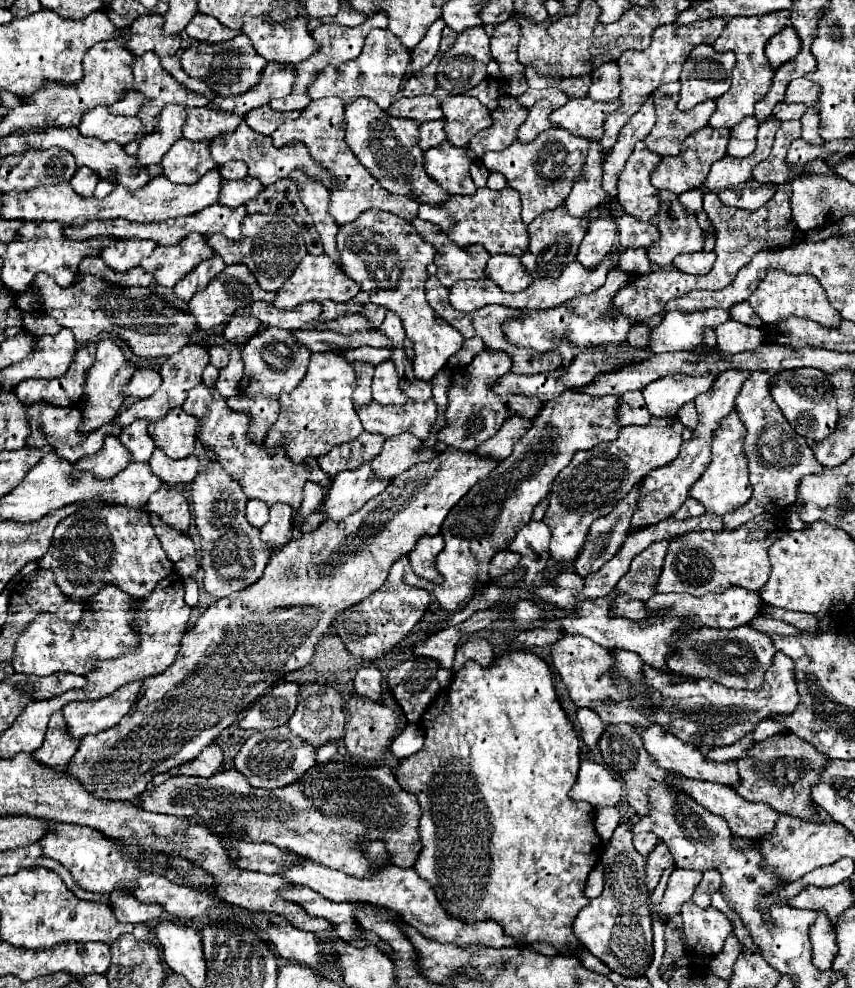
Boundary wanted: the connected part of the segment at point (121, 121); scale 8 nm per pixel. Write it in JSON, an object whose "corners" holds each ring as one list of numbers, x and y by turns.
{"corners":[[98,106,82,116,78,130,82,136,94,136,104,142,114,140,124,146,138,136,142,122,138,116,116,116,108,106]]}

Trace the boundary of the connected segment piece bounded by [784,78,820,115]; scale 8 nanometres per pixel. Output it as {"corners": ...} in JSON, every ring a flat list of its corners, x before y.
{"corners":[[798,78,792,80,786,88,786,96,784,102,802,102,808,106,816,106,816,112,820,113,819,100,818,100,818,86,814,86,808,78]]}

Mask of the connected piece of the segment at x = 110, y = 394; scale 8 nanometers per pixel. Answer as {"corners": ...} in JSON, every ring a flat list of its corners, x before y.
{"corners":[[102,338,98,342,98,354,96,354,96,362,94,366,88,370,88,378,86,378,86,390,84,396,88,406,86,410,82,410,82,430,90,432,90,430,98,430,100,426,112,422,112,418,120,412,122,402,124,402,124,386,128,384,128,380,132,378,132,374,136,372,136,366,130,364,122,352,122,348,110,340,110,338]]}

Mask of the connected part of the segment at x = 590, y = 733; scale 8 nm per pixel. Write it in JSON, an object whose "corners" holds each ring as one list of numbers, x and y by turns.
{"corners":[[578,708,578,724,582,730,582,740,588,748,594,748,604,732,604,722,598,718,598,714,590,708]]}

